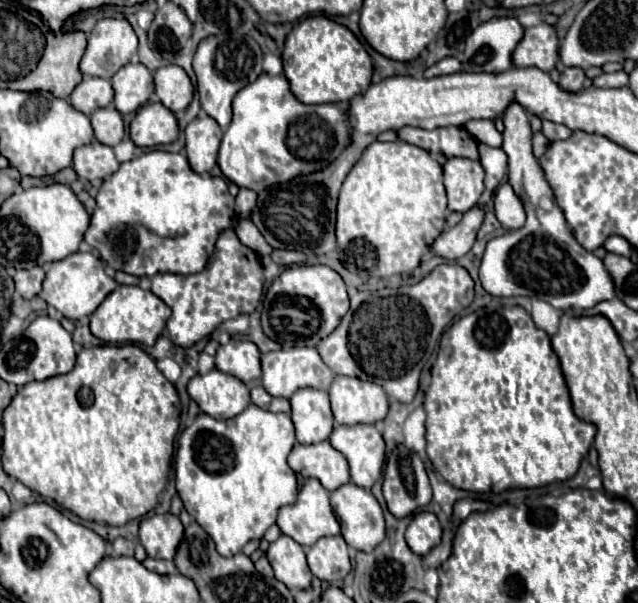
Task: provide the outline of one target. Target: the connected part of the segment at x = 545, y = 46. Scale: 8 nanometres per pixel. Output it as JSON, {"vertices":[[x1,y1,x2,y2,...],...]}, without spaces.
{"vertices":[[539,24,525,30,525,38,513,50,513,66,537,66,545,72,553,70,559,56,557,56,559,40,555,30,547,24]]}

